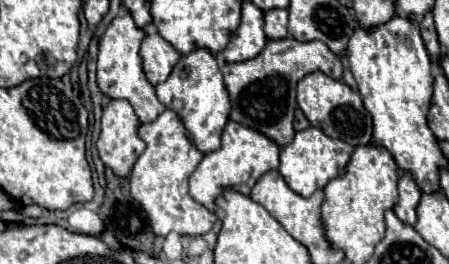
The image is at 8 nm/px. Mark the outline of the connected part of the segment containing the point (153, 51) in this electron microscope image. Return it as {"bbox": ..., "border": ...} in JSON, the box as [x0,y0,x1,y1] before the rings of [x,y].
{"bbox":[140,33,180,85],"border":[[[158,33],[144,37],[140,55],[144,61],[144,73],[152,85],[162,83],[174,69],[176,61],[180,59],[180,53]]]}

